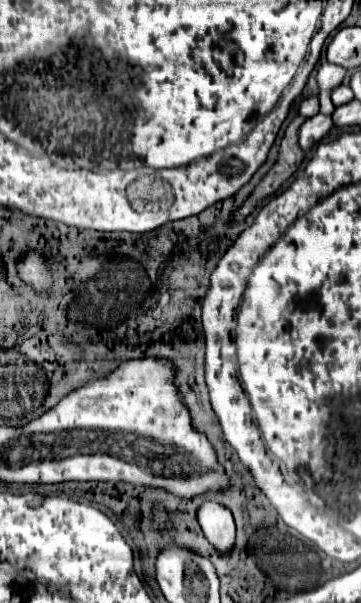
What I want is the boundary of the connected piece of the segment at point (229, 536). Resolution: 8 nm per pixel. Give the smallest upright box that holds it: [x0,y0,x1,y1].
[197,500,235,556]

